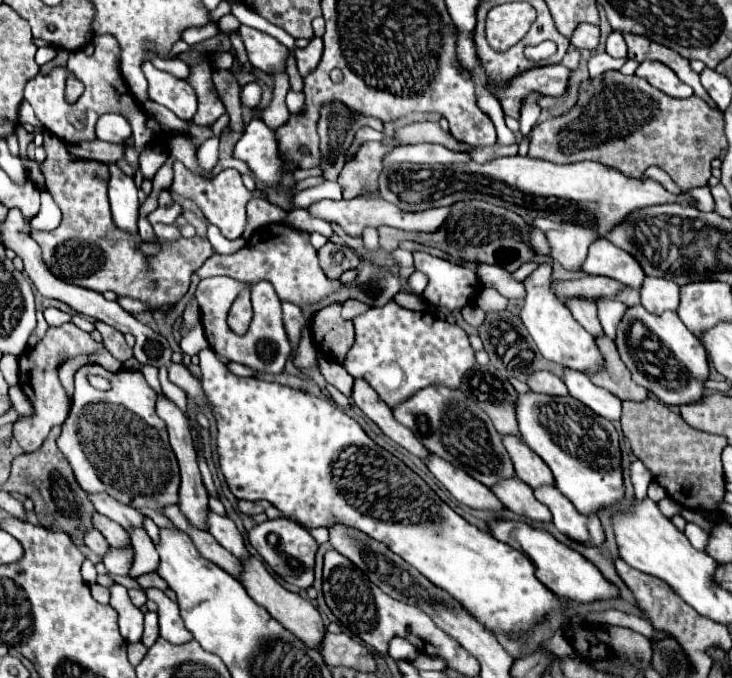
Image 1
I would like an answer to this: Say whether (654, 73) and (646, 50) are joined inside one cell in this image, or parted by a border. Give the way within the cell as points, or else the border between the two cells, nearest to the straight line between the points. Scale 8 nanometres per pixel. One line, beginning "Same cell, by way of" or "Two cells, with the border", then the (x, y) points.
Two cells, with the border (640, 63), (656, 61), (665, 64), (676, 73), (676, 76), (682, 82), (692, 87), (694, 95)

